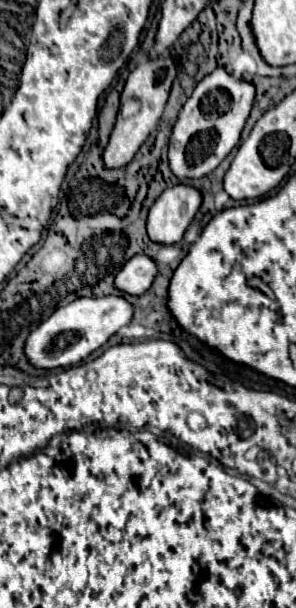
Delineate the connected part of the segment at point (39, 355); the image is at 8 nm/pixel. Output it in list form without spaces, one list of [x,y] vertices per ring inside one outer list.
[[[121,296],[107,298],[77,298],[71,304],[57,308],[43,324],[39,324],[25,340],[25,358],[39,370],[77,366],[93,350],[103,346],[111,334],[131,322],[133,308]]]

